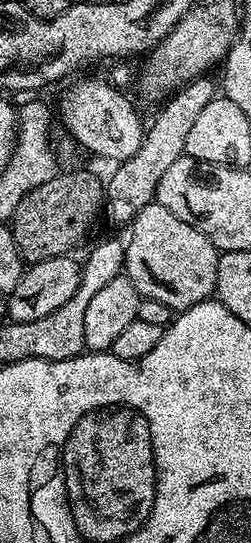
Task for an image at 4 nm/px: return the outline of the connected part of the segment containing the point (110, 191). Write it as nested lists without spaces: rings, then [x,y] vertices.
[[[200,77],[192,80],[184,87],[177,89],[160,107],[161,110],[156,118],[147,125],[145,129],[142,146],[138,153],[130,158],[121,161],[112,176],[107,177],[105,183],[105,204],[112,204],[116,200],[124,200],[132,206],[132,215],[136,216],[137,211],[145,208],[155,201],[158,182],[162,175],[184,155],[186,137],[198,118],[199,111],[206,106],[206,103],[215,99],[218,88],[211,81],[211,77]]]

